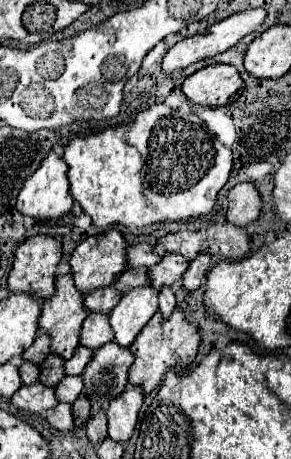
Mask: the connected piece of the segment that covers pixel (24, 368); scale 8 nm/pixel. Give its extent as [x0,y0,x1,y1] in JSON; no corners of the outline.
[19,362,39,386]

